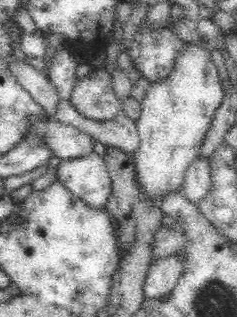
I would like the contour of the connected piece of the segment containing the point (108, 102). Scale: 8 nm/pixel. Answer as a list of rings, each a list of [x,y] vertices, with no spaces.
[[[92,67],[86,77],[78,79],[69,101],[79,114],[90,120],[111,120],[124,112],[136,121],[142,112],[141,104],[132,96],[121,101],[114,92],[107,69]]]

